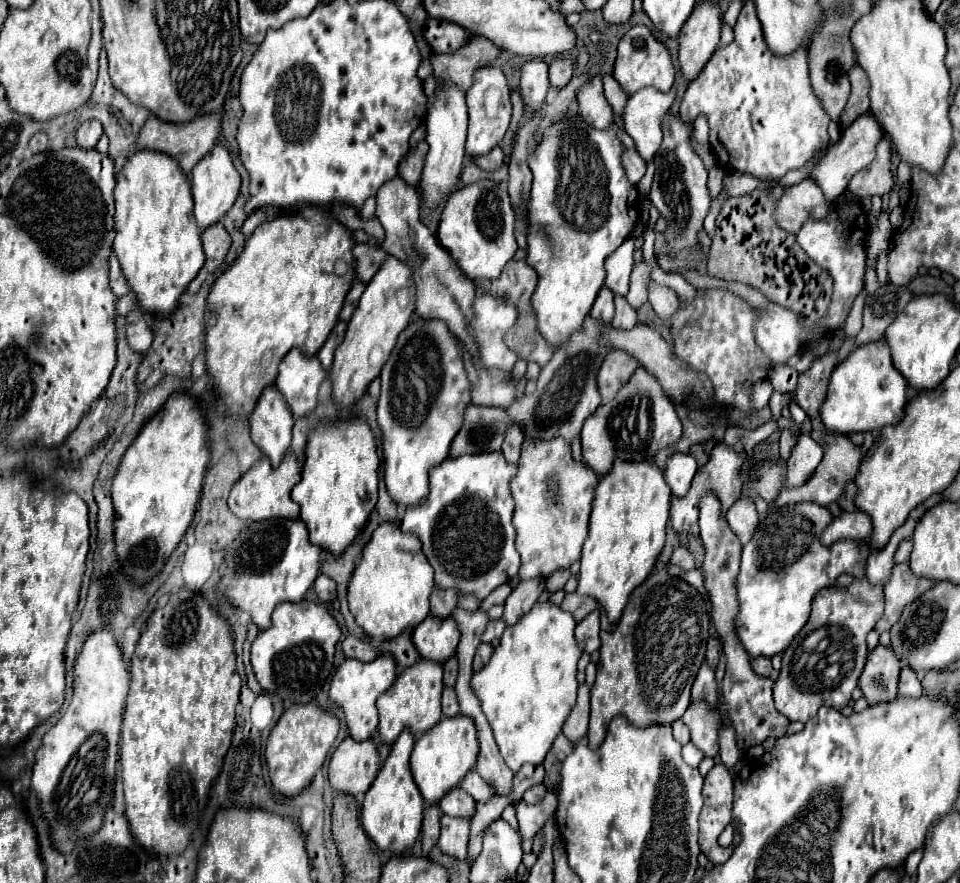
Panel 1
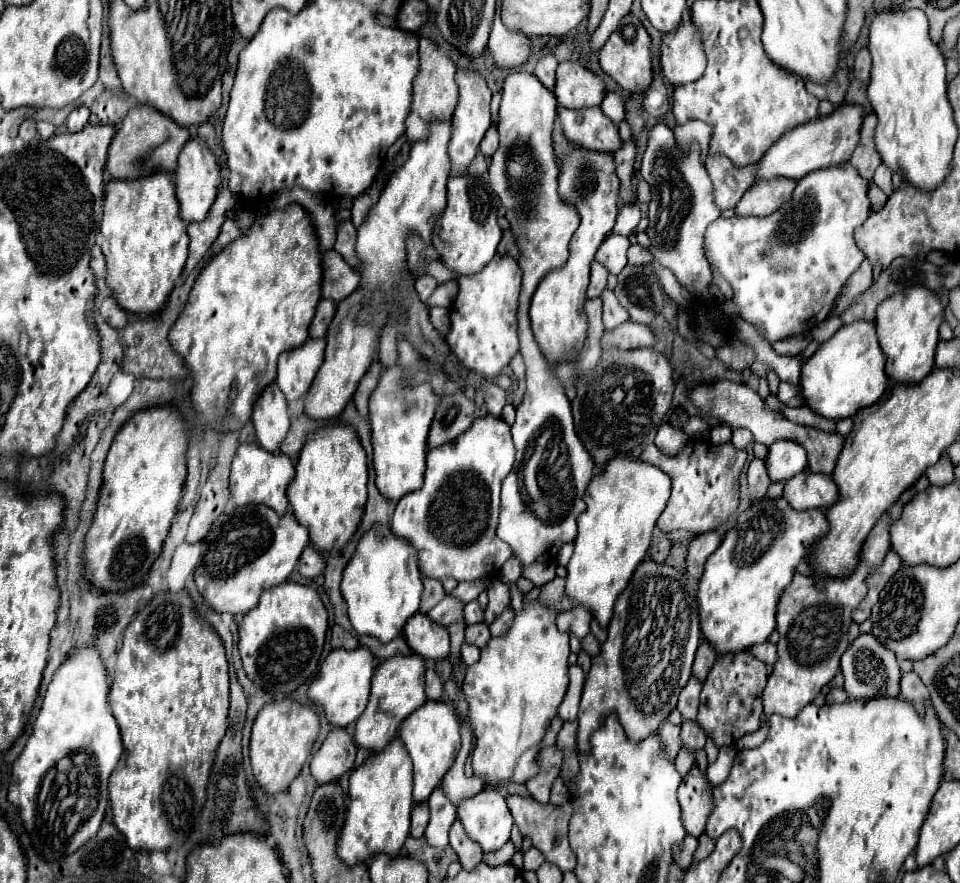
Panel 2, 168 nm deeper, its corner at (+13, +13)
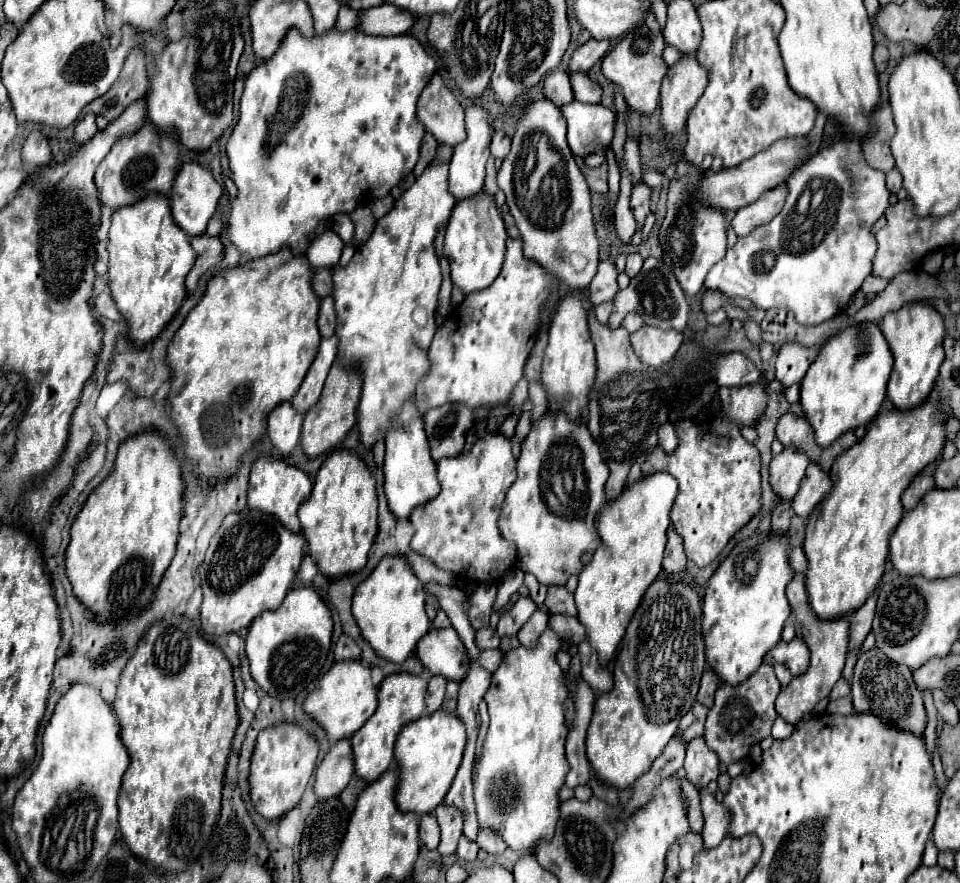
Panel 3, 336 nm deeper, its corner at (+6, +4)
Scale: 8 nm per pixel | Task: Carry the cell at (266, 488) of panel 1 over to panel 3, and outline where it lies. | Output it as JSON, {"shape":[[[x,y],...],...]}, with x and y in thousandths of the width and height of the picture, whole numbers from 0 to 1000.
{"shape":[[[275,514],[263,528],[260,553],[258,553],[260,575],[283,580],[283,584],[288,584],[304,602],[313,602],[313,591],[308,580],[310,580],[310,573],[323,564],[323,557],[325,557],[325,544],[321,541],[321,537],[304,525],[298,525],[296,521],[285,521],[279,514]]]}

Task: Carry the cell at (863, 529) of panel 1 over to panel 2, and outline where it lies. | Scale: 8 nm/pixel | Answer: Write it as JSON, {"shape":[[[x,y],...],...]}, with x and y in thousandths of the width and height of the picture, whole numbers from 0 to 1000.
{"shape":[[[834,536],[824,540],[818,549],[816,561],[828,579],[841,576],[861,579],[874,567],[874,558],[868,542],[859,542],[857,538],[847,536],[841,536],[839,540]]]}

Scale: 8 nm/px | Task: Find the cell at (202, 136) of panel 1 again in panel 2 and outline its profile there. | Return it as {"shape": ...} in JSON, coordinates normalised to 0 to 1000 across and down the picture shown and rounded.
{"shape":[[[141,119],[128,135],[124,151],[118,155],[111,178],[111,191],[118,203],[143,203],[159,196],[164,189],[180,196],[184,191],[184,176],[197,160],[199,151],[195,144],[180,139],[180,135],[168,130],[157,119]]]}

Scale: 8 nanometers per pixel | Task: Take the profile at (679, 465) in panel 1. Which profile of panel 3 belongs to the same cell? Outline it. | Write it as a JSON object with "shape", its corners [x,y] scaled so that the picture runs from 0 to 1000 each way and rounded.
{"shape":[[[698,478],[690,480],[688,487],[685,487],[685,498],[688,498],[685,503],[688,503],[694,512],[704,510],[704,505],[706,505],[706,494],[704,494],[704,485],[702,485],[702,480],[698,480]]]}

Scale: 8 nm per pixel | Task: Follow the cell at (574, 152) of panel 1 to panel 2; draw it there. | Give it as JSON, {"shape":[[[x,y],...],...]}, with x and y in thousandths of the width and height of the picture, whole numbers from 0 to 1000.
{"shape":[[[591,162],[589,176],[584,178],[582,187],[582,203],[580,203],[580,219],[593,232],[603,239],[605,253],[597,264],[593,275],[593,293],[586,302],[572,307],[564,320],[559,323],[553,343],[551,343],[551,361],[557,386],[561,388],[566,402],[572,411],[580,411],[584,407],[597,407],[599,400],[611,375],[611,357],[607,352],[609,330],[614,320],[614,302],[620,291],[622,280],[634,266],[641,246],[643,246],[643,214],[645,203],[641,198],[641,180],[636,173],[616,171],[597,162]]]}

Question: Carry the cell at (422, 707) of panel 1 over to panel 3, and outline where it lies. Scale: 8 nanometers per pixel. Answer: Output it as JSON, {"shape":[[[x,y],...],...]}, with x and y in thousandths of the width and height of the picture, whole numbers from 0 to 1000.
{"shape":[[[406,763],[400,768],[396,781],[394,781],[394,804],[388,813],[383,813],[383,820],[375,824],[367,834],[367,849],[369,849],[369,867],[371,879],[379,886],[390,886],[394,879],[398,879],[410,863],[410,840],[415,829],[429,815],[435,815],[442,804],[442,784],[444,784],[444,768],[431,766],[431,763]]]}

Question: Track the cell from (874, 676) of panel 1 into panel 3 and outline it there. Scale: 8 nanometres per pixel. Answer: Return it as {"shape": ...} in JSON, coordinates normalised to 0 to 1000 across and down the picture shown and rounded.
{"shape":[[[908,734],[894,743],[888,768],[888,790],[890,790],[890,804],[894,809],[910,809],[925,822],[950,829],[954,834],[963,834],[967,813],[960,784],[950,770],[950,759],[942,757],[940,752],[931,752],[915,734]]]}

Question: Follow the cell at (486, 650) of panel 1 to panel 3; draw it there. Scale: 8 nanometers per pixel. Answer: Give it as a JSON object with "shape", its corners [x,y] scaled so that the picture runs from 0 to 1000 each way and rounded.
{"shape":[[[500,711],[496,713],[496,732],[498,736],[508,736],[508,734],[519,734],[521,732],[521,720],[517,718],[515,711]]]}

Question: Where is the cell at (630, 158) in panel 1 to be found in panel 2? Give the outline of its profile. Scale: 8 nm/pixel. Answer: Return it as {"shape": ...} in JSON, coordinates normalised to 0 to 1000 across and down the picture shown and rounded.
{"shape":[[[582,123],[582,135],[589,155],[605,166],[639,173],[649,166],[643,142],[626,128],[626,123]]]}

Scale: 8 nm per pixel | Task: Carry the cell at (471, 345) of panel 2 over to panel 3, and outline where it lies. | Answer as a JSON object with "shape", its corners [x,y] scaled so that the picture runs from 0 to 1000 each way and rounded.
{"shape":[[[529,270],[529,285],[527,294],[523,299],[521,313],[508,324],[506,328],[488,333],[477,349],[465,358],[463,367],[456,371],[452,387],[448,392],[450,403],[450,417],[448,424],[438,433],[438,439],[433,439],[433,462],[442,469],[448,462],[467,458],[467,455],[479,455],[488,462],[517,462],[531,453],[533,439],[540,435],[540,430],[546,424],[548,405],[558,387],[558,376],[563,369],[563,353],[567,349],[567,342],[575,333],[575,326],[581,324],[581,317],[573,313],[573,308],[563,301],[558,294],[552,294],[544,285],[544,272],[542,270]]]}

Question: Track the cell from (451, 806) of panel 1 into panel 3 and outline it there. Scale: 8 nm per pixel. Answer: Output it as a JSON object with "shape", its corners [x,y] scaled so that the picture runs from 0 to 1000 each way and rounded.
{"shape":[[[500,940],[500,947],[498,947],[498,958],[502,963],[506,963],[508,967],[523,967],[529,958],[527,954],[523,951],[521,945],[513,942],[513,940]]]}

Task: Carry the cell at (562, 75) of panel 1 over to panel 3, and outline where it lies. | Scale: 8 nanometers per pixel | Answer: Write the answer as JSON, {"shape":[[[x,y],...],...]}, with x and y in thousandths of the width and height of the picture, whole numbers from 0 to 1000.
{"shape":[[[583,79],[573,82],[567,91],[567,109],[573,116],[577,116],[581,122],[596,116],[598,106],[594,100],[594,86],[590,82],[583,82]]]}

